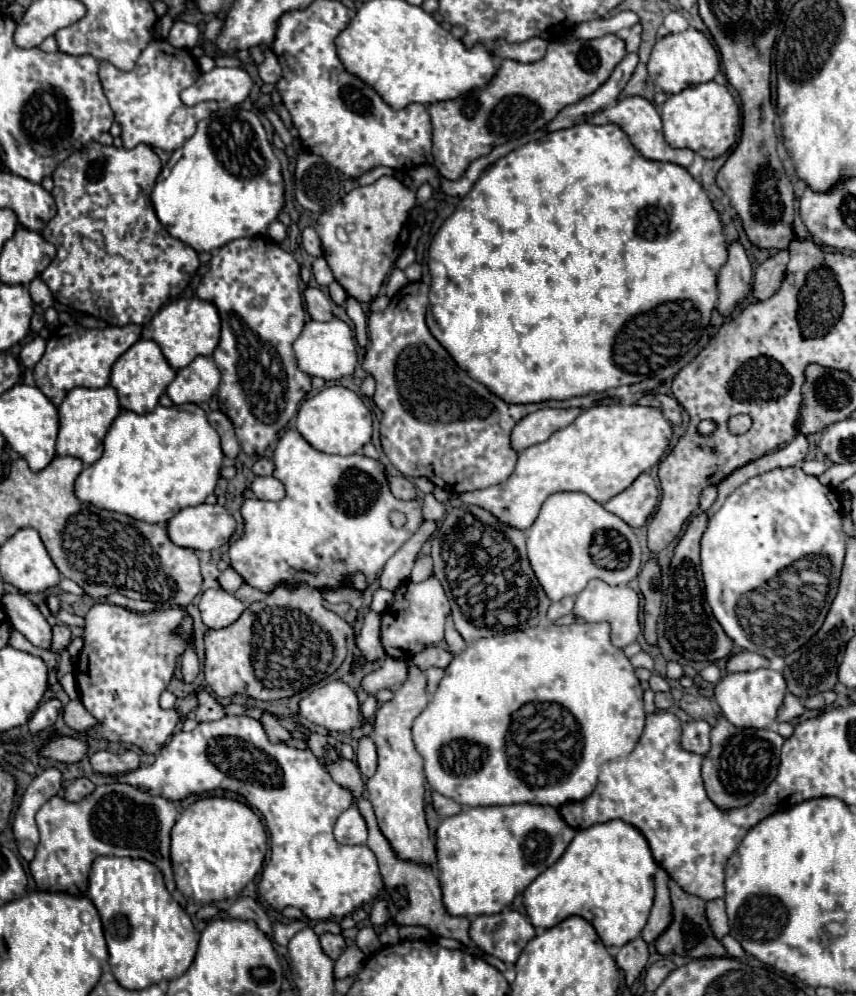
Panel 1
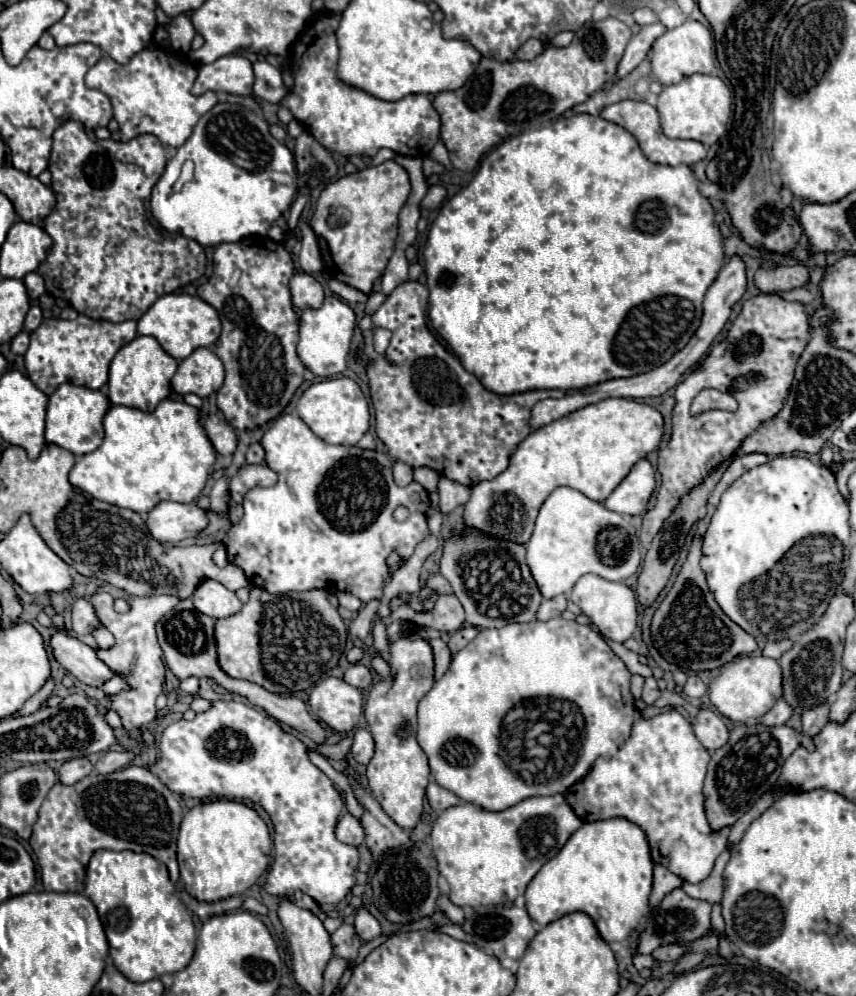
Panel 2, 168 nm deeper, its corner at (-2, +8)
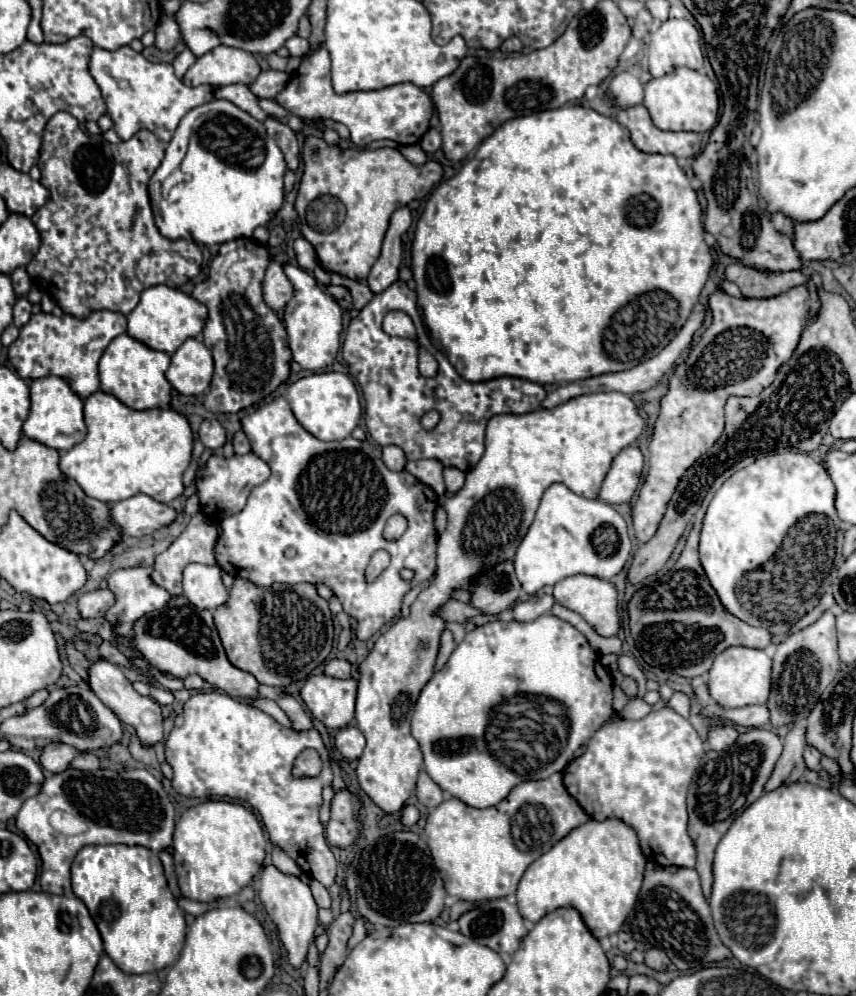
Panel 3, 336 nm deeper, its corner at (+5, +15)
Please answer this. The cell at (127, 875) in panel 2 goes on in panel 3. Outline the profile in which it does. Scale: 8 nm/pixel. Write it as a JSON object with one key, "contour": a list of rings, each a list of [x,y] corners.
{"contour":[[[84,846],[72,864],[72,890],[84,900],[104,940],[106,954],[126,974],[146,974],[172,966],[184,946],[184,910],[172,896],[162,862],[144,846]]]}

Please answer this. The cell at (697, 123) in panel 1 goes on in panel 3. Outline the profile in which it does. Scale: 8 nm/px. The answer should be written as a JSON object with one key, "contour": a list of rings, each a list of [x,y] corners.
{"contour":[[[680,66],[674,72],[652,78],[644,86],[644,106],[650,112],[652,122],[660,130],[688,130],[688,132],[708,132],[718,122],[718,92],[714,82],[692,68]]]}

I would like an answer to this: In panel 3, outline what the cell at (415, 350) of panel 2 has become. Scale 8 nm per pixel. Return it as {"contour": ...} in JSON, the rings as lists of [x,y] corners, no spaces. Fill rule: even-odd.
{"contour":[[[396,280],[392,286],[388,286],[384,292],[374,294],[374,298],[360,310],[360,314],[356,318],[350,320],[346,336],[344,336],[344,344],[342,344],[342,356],[350,366],[352,376],[358,380],[364,400],[366,400],[366,426],[370,436],[374,438],[376,444],[380,446],[388,446],[394,444],[398,448],[404,450],[408,460],[418,460],[418,458],[436,458],[440,460],[444,466],[454,466],[462,472],[470,472],[482,458],[484,454],[484,432],[486,432],[486,424],[492,416],[496,414],[526,414],[532,410],[540,408],[540,402],[546,398],[546,390],[540,384],[534,382],[520,382],[520,378],[494,378],[488,382],[468,382],[464,380],[454,366],[448,362],[446,356],[442,356],[440,350],[436,350],[428,338],[428,332],[424,328],[422,316],[418,312],[418,302],[416,302],[416,292],[412,288],[408,288],[406,282]],[[390,310],[400,310],[406,312],[418,332],[418,340],[408,340],[408,338],[398,338],[398,336],[388,336],[382,330],[382,318],[386,316],[386,312]],[[418,346],[426,346],[432,356],[438,360],[440,364],[440,372],[436,378],[424,378],[418,372]],[[436,410],[440,414],[440,422],[436,424],[436,428],[426,430],[420,420],[426,412]]]}

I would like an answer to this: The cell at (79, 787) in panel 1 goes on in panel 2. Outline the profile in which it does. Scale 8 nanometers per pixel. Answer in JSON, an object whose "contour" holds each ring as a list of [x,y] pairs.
{"contour":[[[87,757],[69,759],[59,769],[59,781],[63,785],[73,785],[73,783],[81,781],[83,777],[87,777],[91,771],[93,771],[93,765],[91,765],[91,761]]]}

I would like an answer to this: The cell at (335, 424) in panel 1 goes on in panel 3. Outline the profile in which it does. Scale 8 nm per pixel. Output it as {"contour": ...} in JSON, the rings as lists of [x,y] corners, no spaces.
{"contour":[[[322,372],[296,380],[290,384],[286,400],[296,416],[296,420],[320,440],[344,440],[358,426],[362,416],[360,398],[354,382],[340,372]]]}

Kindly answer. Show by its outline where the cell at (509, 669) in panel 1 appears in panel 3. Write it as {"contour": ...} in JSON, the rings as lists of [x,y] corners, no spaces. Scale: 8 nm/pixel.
{"contour":[[[544,614],[532,622],[494,620],[468,632],[446,666],[422,688],[412,714],[412,736],[422,748],[428,776],[442,790],[468,806],[490,808],[502,802],[514,786],[562,772],[574,752],[586,746],[612,714],[612,676],[602,666],[598,652],[572,624]]]}

